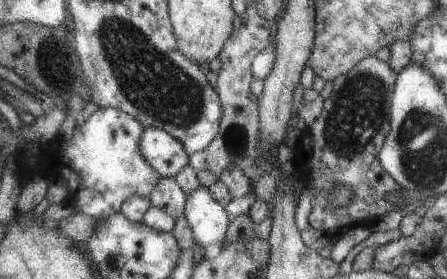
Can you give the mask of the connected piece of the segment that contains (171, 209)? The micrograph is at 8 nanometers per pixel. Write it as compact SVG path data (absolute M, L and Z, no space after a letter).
M162 177L148 196L150 206L176 220L183 214L186 194L173 177Z

